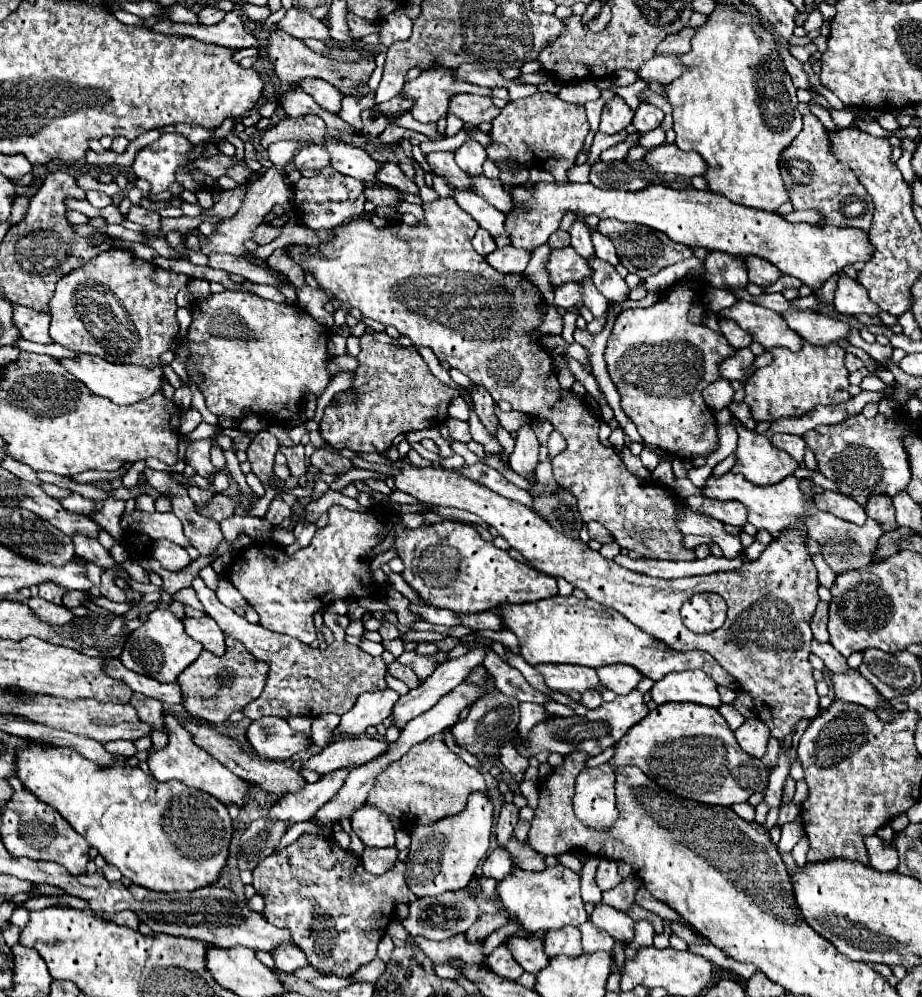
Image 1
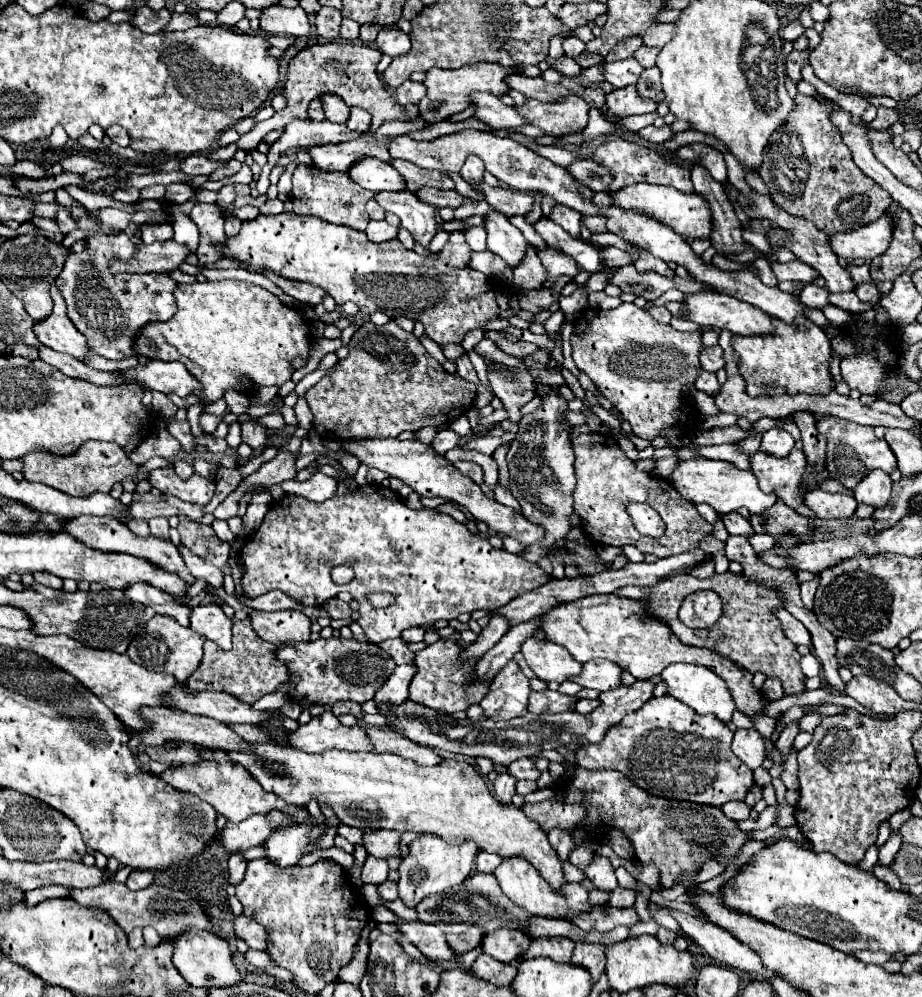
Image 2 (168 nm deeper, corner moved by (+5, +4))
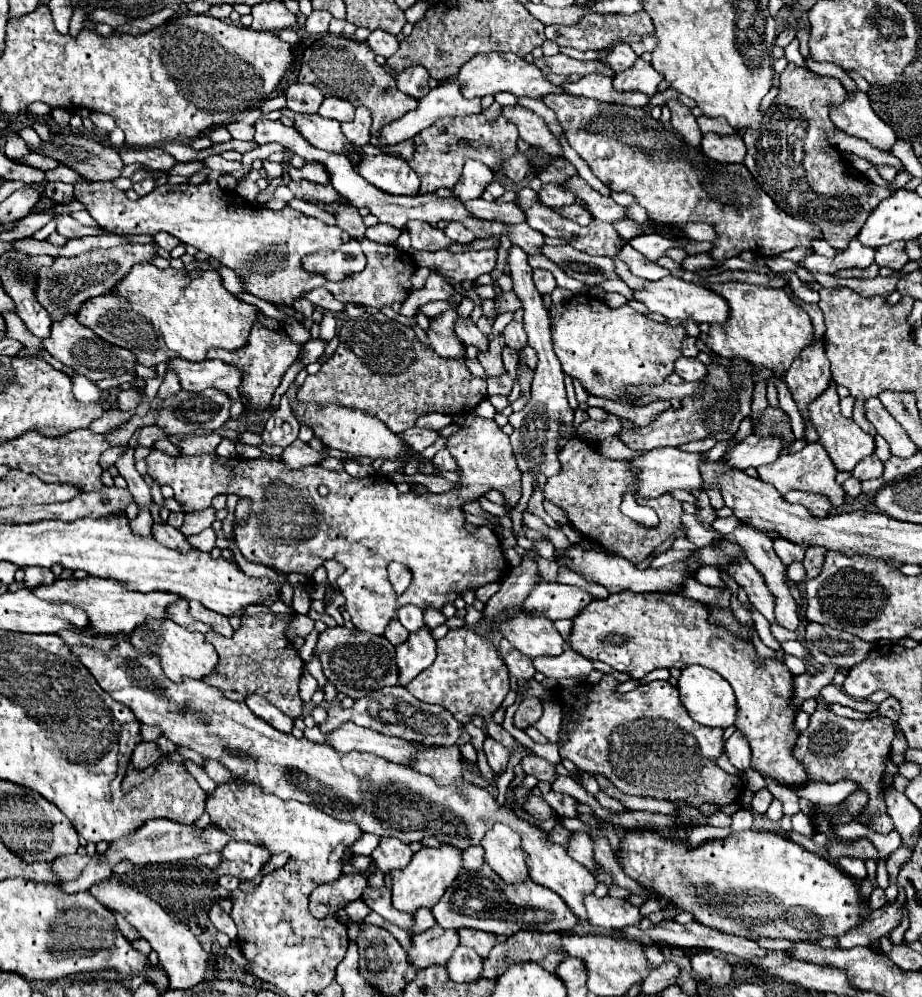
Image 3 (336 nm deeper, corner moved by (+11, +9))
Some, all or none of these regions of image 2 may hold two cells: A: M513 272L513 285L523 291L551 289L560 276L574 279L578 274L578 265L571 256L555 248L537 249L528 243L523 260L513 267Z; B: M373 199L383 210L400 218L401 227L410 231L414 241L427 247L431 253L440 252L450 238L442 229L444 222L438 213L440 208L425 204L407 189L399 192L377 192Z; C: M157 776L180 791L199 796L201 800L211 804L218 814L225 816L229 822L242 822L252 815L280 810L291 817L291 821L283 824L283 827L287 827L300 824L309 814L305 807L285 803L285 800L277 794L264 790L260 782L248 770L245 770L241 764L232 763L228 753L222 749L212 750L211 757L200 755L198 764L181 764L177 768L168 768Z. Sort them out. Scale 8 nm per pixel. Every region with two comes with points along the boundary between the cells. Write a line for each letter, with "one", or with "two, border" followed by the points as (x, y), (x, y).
A: two, border (537, 249), (536, 255), (546, 273), (546, 278), (540, 286), (541, 288)
B: two, border (435, 206), (433, 208), (433, 218), (436, 224), (436, 232), (431, 237), (427, 246)
C: one

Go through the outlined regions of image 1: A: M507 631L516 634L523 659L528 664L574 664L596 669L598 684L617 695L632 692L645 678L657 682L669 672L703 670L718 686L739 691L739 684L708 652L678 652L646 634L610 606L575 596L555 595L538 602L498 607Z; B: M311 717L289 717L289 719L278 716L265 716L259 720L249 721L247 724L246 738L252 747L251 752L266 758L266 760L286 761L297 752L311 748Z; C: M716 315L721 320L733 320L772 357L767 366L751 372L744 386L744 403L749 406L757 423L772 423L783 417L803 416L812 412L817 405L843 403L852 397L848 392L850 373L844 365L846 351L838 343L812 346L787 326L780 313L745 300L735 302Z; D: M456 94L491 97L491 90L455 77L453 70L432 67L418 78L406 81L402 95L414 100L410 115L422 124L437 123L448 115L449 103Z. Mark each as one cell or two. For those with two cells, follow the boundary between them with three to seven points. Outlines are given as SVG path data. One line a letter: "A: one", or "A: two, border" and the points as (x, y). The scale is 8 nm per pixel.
A: two, border (595, 668), (601, 665), (626, 663), (644, 676)
B: two, border (288, 719), (287, 722), (295, 730), (309, 734)
C: two, border (804, 341), (801, 347), (795, 350), (781, 346), (770, 347), (767, 350)
D: one

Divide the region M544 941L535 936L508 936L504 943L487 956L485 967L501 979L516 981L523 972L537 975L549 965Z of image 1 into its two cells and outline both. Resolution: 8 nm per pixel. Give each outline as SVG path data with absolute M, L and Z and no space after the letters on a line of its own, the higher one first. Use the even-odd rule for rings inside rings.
M508 936L505 940L506 949L510 952L516 962L523 968L524 972L537 975L538 972L549 965L550 958L545 955L544 941L535 936Z
M502 943L494 950L492 954L487 956L485 967L494 972L501 979L516 981L524 970L521 965L515 961L510 952L506 949L506 943Z

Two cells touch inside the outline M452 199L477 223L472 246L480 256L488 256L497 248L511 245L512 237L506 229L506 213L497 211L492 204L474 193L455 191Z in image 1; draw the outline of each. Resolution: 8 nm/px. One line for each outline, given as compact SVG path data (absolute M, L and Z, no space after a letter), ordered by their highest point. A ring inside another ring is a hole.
M455 191L452 199L458 207L465 209L477 223L477 227L483 228L491 234L498 248L506 248L511 245L512 237L506 229L506 213L497 211L497 208L485 201L481 196L465 191Z
M477 227L476 229L475 237L472 238L472 246L483 257L488 256L498 248L491 234L481 227Z

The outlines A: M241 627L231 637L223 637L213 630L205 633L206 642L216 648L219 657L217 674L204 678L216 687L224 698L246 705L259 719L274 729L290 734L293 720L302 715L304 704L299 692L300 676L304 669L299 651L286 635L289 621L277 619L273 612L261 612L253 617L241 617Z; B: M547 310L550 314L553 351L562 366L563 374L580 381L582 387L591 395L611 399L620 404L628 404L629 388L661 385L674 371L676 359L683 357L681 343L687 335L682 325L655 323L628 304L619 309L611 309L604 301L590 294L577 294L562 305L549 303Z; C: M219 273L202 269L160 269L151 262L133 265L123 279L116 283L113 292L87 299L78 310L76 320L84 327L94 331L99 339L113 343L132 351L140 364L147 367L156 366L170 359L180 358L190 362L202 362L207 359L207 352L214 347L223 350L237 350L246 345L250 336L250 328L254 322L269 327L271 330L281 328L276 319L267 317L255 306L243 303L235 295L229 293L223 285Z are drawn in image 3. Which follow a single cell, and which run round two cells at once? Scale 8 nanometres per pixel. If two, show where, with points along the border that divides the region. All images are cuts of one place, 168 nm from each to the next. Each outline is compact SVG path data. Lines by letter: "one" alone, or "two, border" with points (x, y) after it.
A: two, border (245, 701), (250, 694), (262, 695), (292, 720)
B: one
C: one

